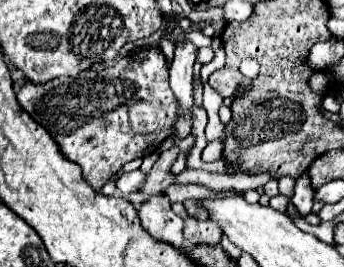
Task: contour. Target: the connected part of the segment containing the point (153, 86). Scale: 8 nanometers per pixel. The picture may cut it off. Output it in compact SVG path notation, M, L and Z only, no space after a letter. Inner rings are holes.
M158 48L140 50L132 56L120 58L112 68L94 72L84 70L76 78L62 76L46 84L26 82L18 92L20 106L48 130L48 134L62 146L62 156L82 168L84 180L100 190L102 184L126 162L130 156L148 156L174 132L178 120L178 100L168 84L166 58ZM142 98L158 98L166 108L168 122L152 134L136 134L128 122L128 108Z

